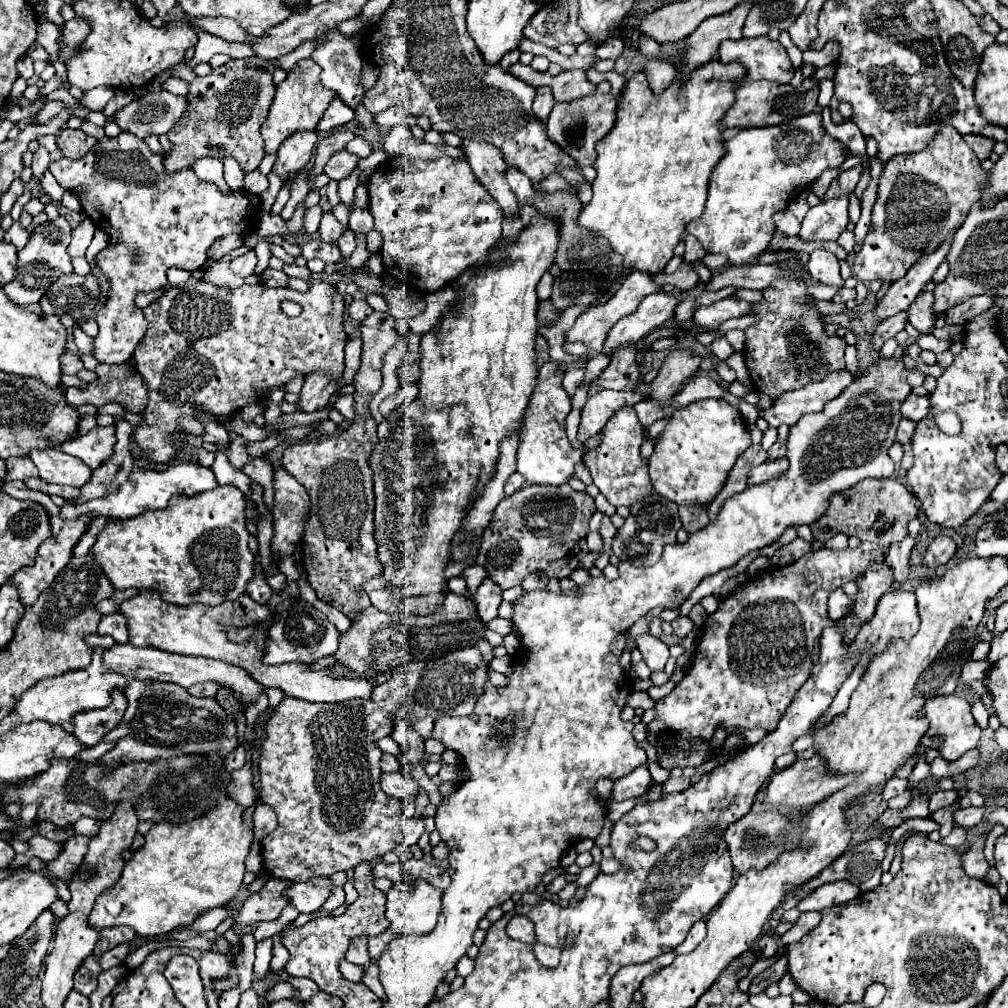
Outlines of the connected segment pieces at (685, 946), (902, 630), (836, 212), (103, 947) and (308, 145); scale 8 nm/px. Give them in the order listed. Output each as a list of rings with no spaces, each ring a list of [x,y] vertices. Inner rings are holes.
[[[699,920],[699,922],[689,930],[687,938],[683,940],[683,944],[681,944],[679,948],[675,948],[675,952],[677,952],[677,954],[691,952],[691,950],[695,950],[695,946],[697,946],[703,938],[705,938],[705,922],[703,922],[703,920]]]
[[[891,590],[883,594],[877,604],[875,616],[867,622],[855,640],[859,640],[861,650],[859,654],[867,652],[871,656],[879,654],[889,640],[905,638],[909,640],[919,630],[919,614],[913,594],[907,590]]]
[[[839,196],[813,206],[801,226],[803,240],[837,240],[849,222],[849,196]]]
[[[105,928],[101,932],[101,938],[99,938],[99,944],[95,948],[95,952],[107,952],[119,944],[125,944],[125,942],[131,942],[135,938],[135,932],[131,928]]]
[[[297,132],[295,136],[289,136],[277,152],[277,162],[273,166],[273,172],[283,182],[291,182],[299,172],[307,168],[315,142],[317,142],[315,132]]]

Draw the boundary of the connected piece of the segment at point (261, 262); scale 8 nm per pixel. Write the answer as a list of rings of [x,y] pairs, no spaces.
[[[260,240],[255,247],[255,253],[257,254],[257,270],[255,274],[261,274],[267,267],[271,255],[270,243],[265,240]]]

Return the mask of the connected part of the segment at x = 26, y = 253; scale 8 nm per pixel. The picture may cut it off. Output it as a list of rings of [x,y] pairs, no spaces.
[[[59,216],[57,220],[45,220],[43,224],[39,224],[33,234],[29,236],[27,246],[19,252],[19,264],[15,270],[15,278],[3,286],[7,296],[11,296],[11,300],[15,300],[17,304],[37,304],[41,300],[41,296],[47,292],[47,288],[61,276],[73,270],[71,266],[71,258],[67,254],[67,246],[71,242],[71,226],[67,222],[65,216]]]

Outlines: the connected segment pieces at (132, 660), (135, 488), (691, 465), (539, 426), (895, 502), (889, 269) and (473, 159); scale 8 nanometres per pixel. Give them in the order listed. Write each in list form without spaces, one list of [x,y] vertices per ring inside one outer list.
[[[113,644],[105,652],[105,664],[107,664],[107,668],[111,666],[115,672],[123,672],[123,674],[129,674],[139,680],[173,682],[183,688],[189,688],[197,682],[215,680],[221,686],[235,688],[235,692],[239,692],[239,696],[243,696],[243,704],[247,704],[247,706],[261,694],[259,682],[255,682],[251,676],[247,676],[247,672],[243,672],[243,668],[231,666],[221,660],[203,658],[203,656],[183,656],[183,654],[171,654],[171,652],[155,650],[155,648],[135,648],[133,644]]]
[[[181,462],[181,464],[173,464],[163,472],[157,470],[133,470],[131,476],[127,478],[125,484],[121,484],[117,488],[117,492],[107,494],[103,498],[95,498],[83,504],[73,504],[69,500],[65,500],[65,504],[59,510],[59,518],[61,520],[77,520],[81,516],[105,516],[105,518],[133,518],[139,514],[145,514],[149,510],[161,510],[167,506],[167,500],[173,494],[185,494],[185,496],[195,496],[203,490],[213,490],[217,488],[217,480],[215,474],[211,472],[211,468],[205,468],[197,462]]]
[[[695,400],[677,408],[665,430],[655,438],[655,450],[649,458],[649,474],[657,494],[677,504],[709,504],[723,488],[729,470],[739,454],[751,446],[749,430],[741,412],[729,402]]]
[[[545,362],[537,376],[537,386],[529,398],[523,426],[521,426],[521,442],[517,452],[517,472],[529,482],[529,484],[547,484],[547,486],[561,486],[565,484],[575,464],[581,462],[583,452],[571,448],[565,432],[565,418],[571,410],[571,400],[567,392],[561,386],[565,366],[557,362]]]
[[[867,478],[843,492],[835,492],[831,496],[829,508],[819,520],[815,520],[815,524],[811,524],[811,530],[817,540],[829,540],[835,534],[843,532],[847,536],[857,536],[859,540],[869,540],[887,548],[891,542],[897,542],[907,534],[907,524],[917,514],[917,498],[901,482],[893,478]]]
[[[947,124],[943,126],[943,130],[935,134],[933,142],[921,152],[893,156],[881,172],[877,200],[871,214],[871,228],[863,240],[861,250],[855,254],[853,274],[863,282],[871,282],[871,280],[895,282],[901,276],[905,276],[907,268],[911,268],[911,264],[915,264],[915,260],[923,252],[937,248],[939,240],[943,240],[943,236],[951,232],[955,224],[961,224],[965,220],[971,208],[971,200],[975,200],[975,188],[971,188],[975,180],[983,180],[979,158],[975,156],[975,152],[971,152],[971,148],[965,144],[961,134],[955,128],[949,128]]]
[[[463,140],[463,150],[465,158],[471,164],[473,174],[477,176],[479,182],[495,196],[495,200],[501,204],[505,214],[517,214],[517,198],[507,188],[507,182],[503,180],[503,168],[507,168],[503,154],[499,152],[497,146],[489,142],[479,142],[479,140]]]

